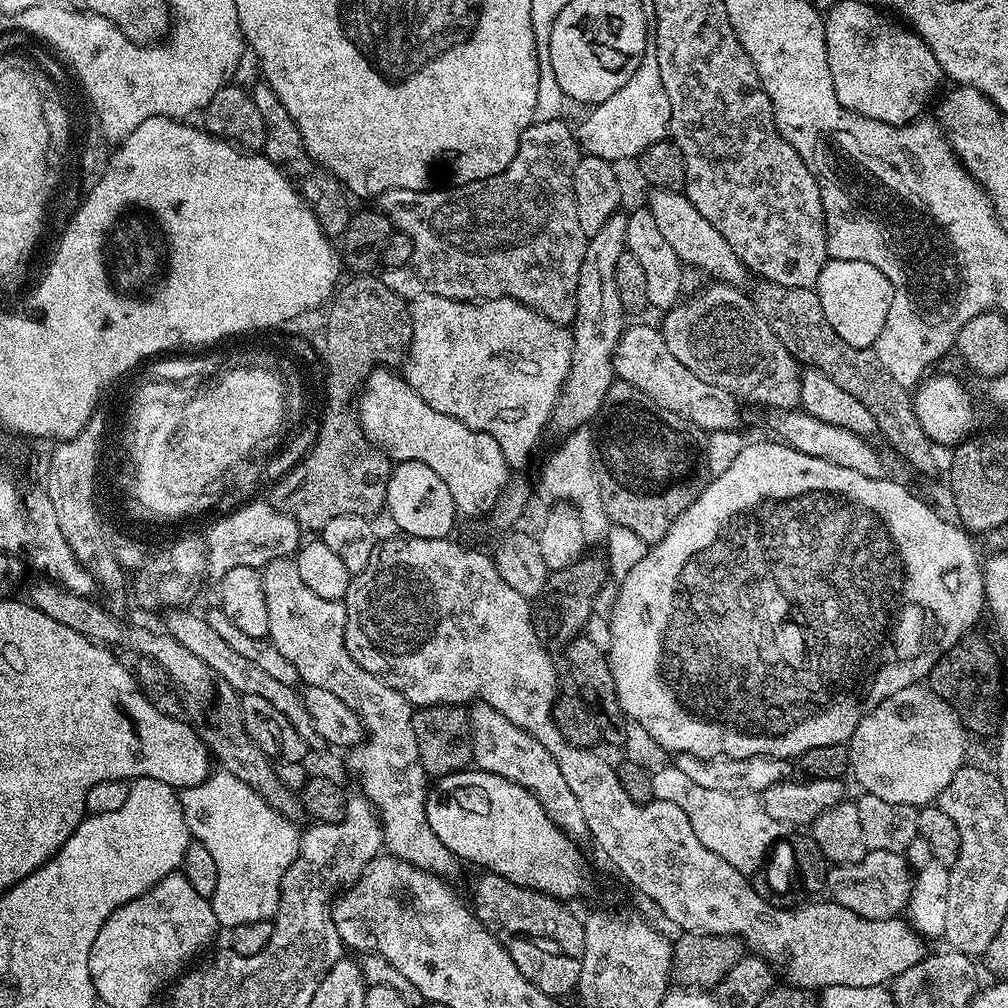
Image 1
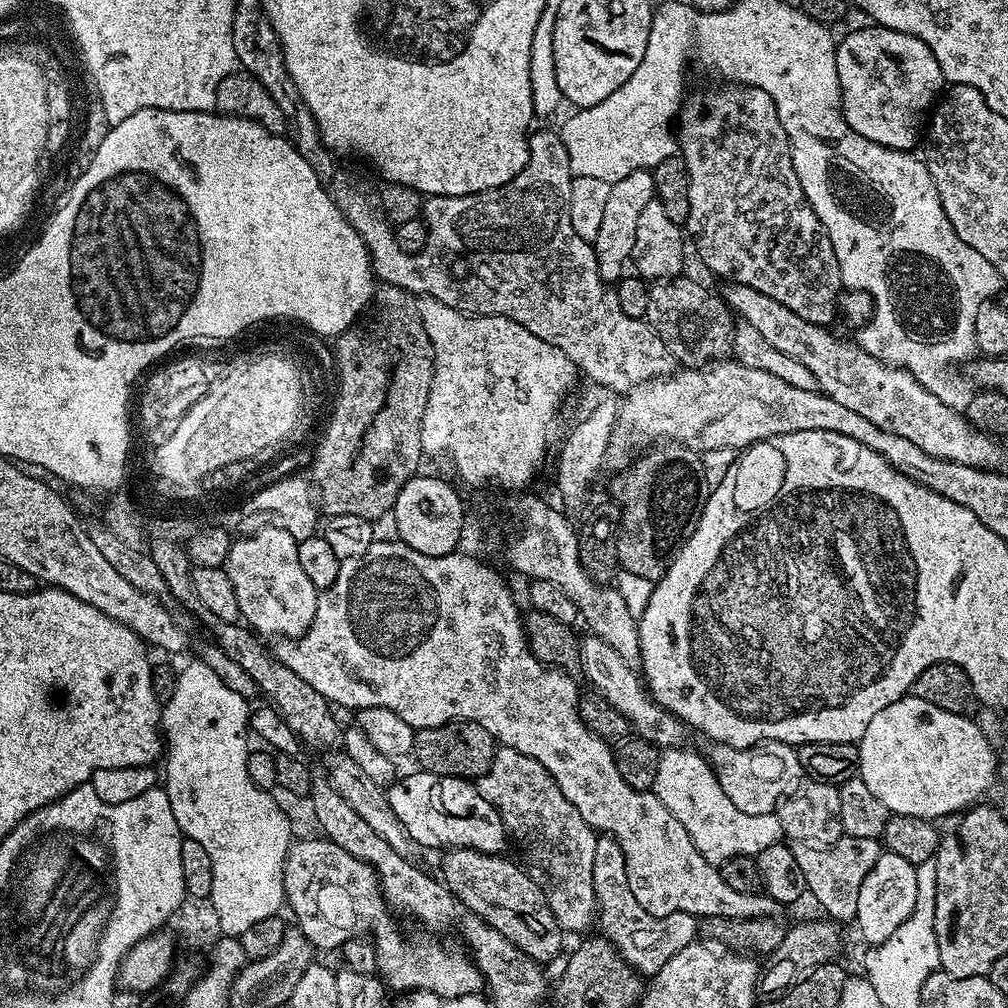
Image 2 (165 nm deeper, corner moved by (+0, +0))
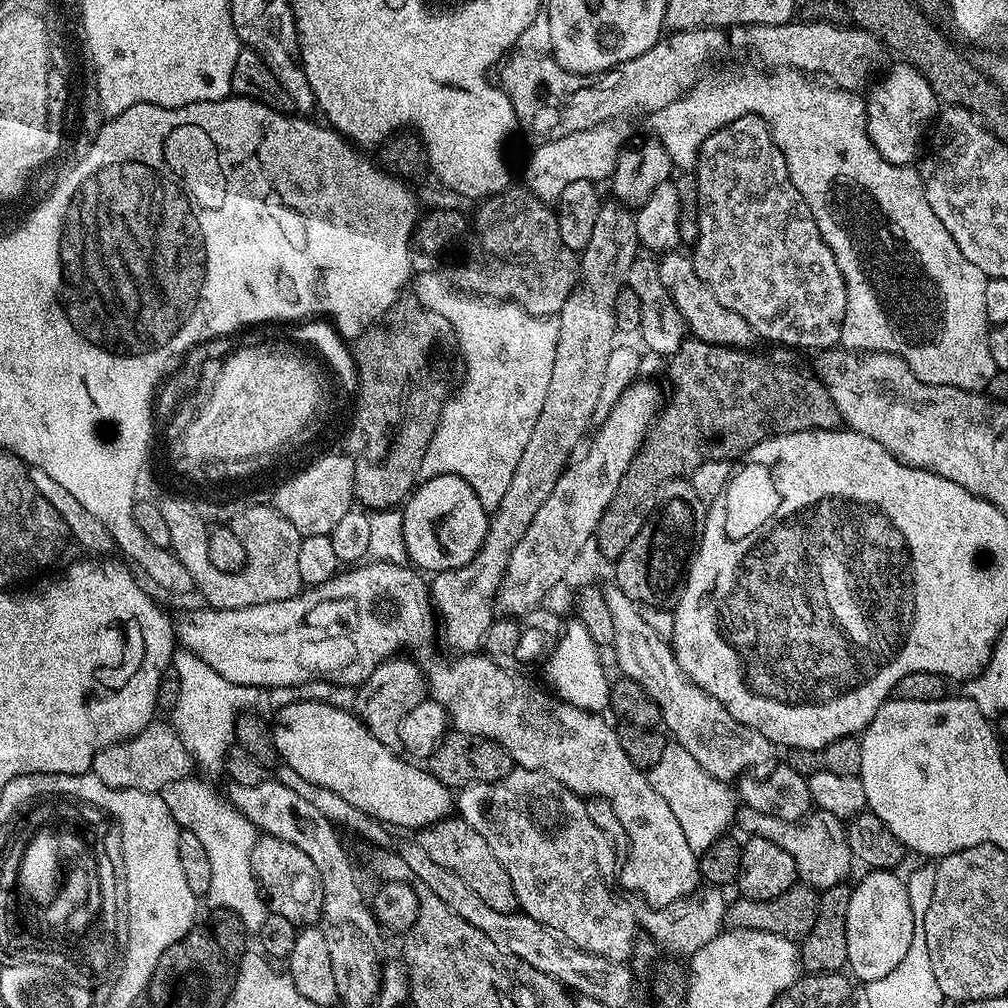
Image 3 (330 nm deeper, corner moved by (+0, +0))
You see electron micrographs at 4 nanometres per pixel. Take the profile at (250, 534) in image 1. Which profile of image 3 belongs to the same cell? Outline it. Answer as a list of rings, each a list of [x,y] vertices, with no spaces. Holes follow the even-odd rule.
[[[346,459],[321,461],[280,492],[280,508],[286,511],[290,522],[301,537],[331,536],[334,526],[347,512],[353,511],[356,491],[351,483],[352,464]]]

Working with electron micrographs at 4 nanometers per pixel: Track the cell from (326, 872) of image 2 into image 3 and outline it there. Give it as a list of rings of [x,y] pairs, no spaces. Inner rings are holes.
[[[261,835],[252,851],[252,869],[271,915],[286,918],[286,922],[297,926],[320,924],[320,914],[324,910],[324,882],[314,862],[310,862],[310,857],[302,854],[298,846],[282,842],[282,838]]]

